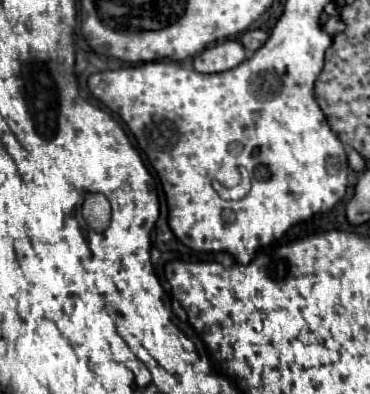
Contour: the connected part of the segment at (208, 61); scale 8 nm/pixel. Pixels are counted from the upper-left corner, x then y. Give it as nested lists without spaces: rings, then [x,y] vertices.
[[[225,40],[223,44],[215,44],[215,46],[203,50],[201,54],[197,54],[193,58],[193,68],[197,72],[225,72],[225,70],[231,70],[231,68],[239,66],[245,58],[247,56],[245,56],[245,48],[241,46],[241,42],[237,42],[237,40]]]

